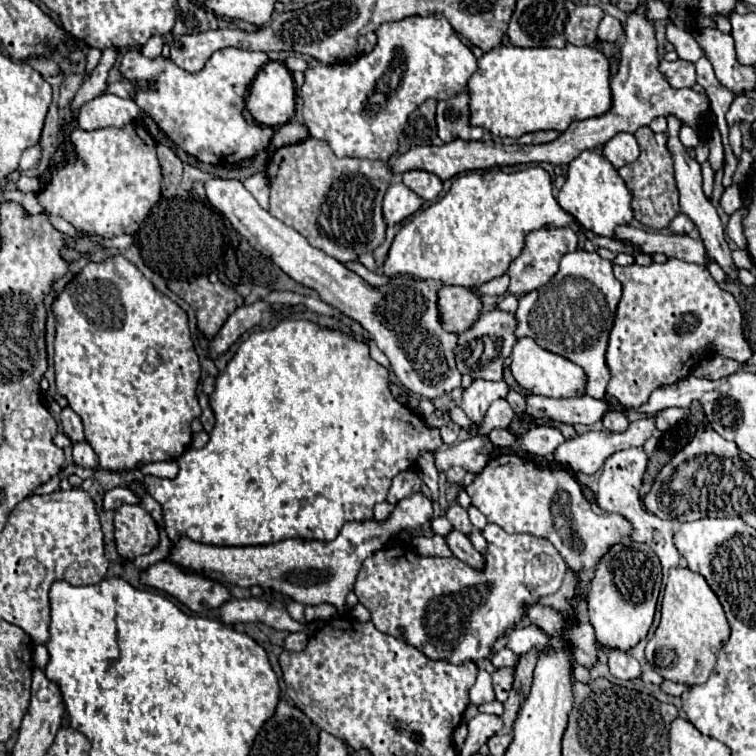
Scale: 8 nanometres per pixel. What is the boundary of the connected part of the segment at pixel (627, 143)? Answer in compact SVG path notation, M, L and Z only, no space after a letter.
M618 133L604 145L604 157L616 167L624 167L632 161L636 161L640 155L638 141L632 133Z

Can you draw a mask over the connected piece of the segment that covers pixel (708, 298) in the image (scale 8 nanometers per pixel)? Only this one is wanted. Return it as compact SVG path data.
M668 259L666 263L652 263L642 267L638 263L620 267L614 265L614 277L622 283L622 299L616 309L614 325L608 335L606 365L610 371L610 381L606 387L608 397L616 397L622 405L642 405L650 393L664 385L674 385L676 381L688 377L688 373L698 361L710 351L738 363L746 363L752 357L752 349L744 337L742 311L738 301L722 291L718 283L702 265L686 263L680 259Z

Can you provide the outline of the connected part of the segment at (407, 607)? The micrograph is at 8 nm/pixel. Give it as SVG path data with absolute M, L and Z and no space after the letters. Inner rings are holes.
M490 523L484 537L488 541L484 573L476 573L456 557L420 557L400 547L368 557L358 573L354 593L370 611L374 627L404 637L418 649L432 643L432 659L460 663L488 657L492 643L508 627L514 627L526 605L560 589L566 561L548 539L530 533L510 535Z

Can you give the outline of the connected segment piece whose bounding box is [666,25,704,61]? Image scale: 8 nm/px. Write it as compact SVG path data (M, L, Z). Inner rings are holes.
M670 25L668 31L666 31L666 37L674 45L680 59L698 61L700 57L704 57L704 51L700 49L700 45L694 41L694 37L688 31L684 31L684 29L676 27L676 25Z

